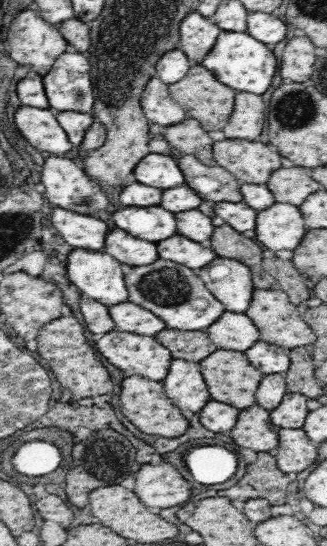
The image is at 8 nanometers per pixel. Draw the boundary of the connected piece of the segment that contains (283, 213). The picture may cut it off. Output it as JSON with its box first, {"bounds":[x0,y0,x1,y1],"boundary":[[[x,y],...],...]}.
{"bounds":[255,202,303,250],"boundary":[[[277,202],[271,208],[257,212],[255,240],[261,240],[271,250],[295,250],[303,238],[303,232],[303,218],[299,208],[293,204]]]}

